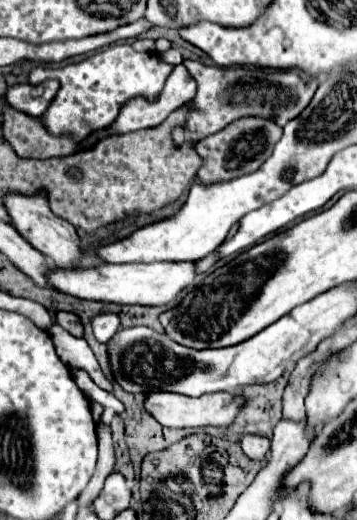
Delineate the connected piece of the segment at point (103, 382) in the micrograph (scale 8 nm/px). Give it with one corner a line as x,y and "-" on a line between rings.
56,323
50,327
48,333
50,333
52,341
54,341
54,347
56,347
58,357
60,357
70,369
84,369
98,387
102,387
102,389
106,389
106,391
112,391
112,381
106,379
106,375
104,375
102,367
98,365
92,349
88,347
88,343
86,343
82,337
78,339
78,337
74,337
74,335
70,335
70,333
64,331
62,327
58,327

